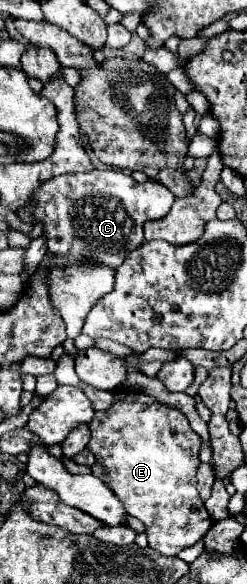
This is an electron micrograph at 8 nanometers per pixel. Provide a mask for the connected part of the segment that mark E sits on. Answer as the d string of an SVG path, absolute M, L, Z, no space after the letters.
M113 391L113 395L115 403L107 411L97 411L97 417L93 417L93 423L89 423L91 441L87 443L87 449L95 455L91 473L97 475L117 495L129 515L145 523L151 549L161 555L177 555L185 547L195 545L213 525L213 519L209 517L197 493L195 479L195 471L201 465L201 439L189 427L189 421L181 411L161 405L143 393Z

